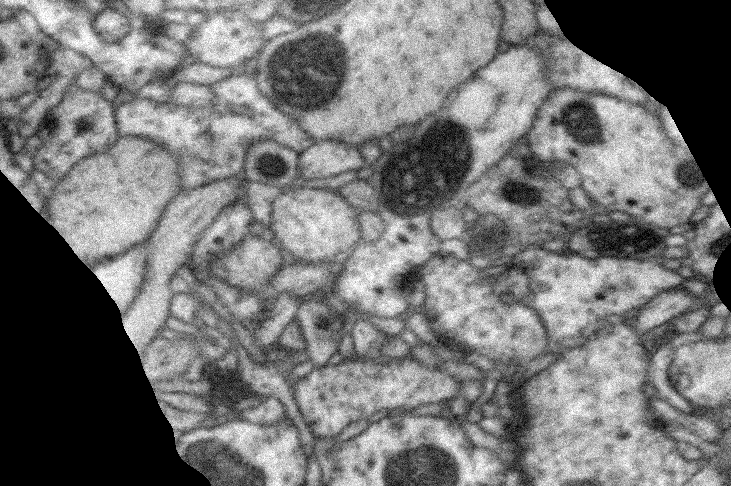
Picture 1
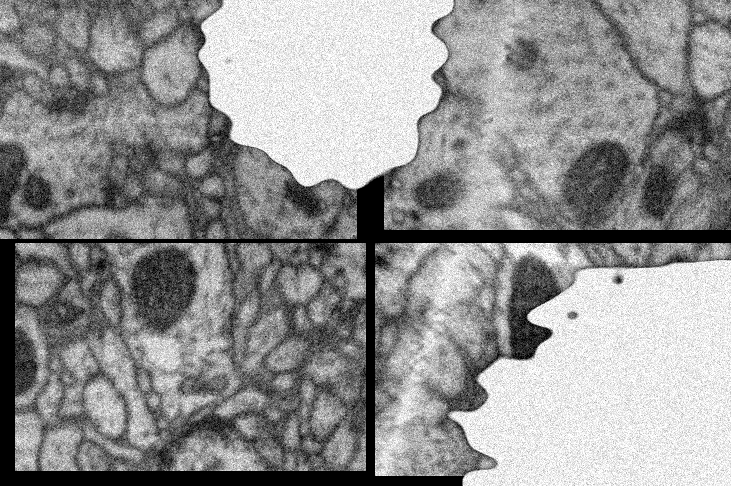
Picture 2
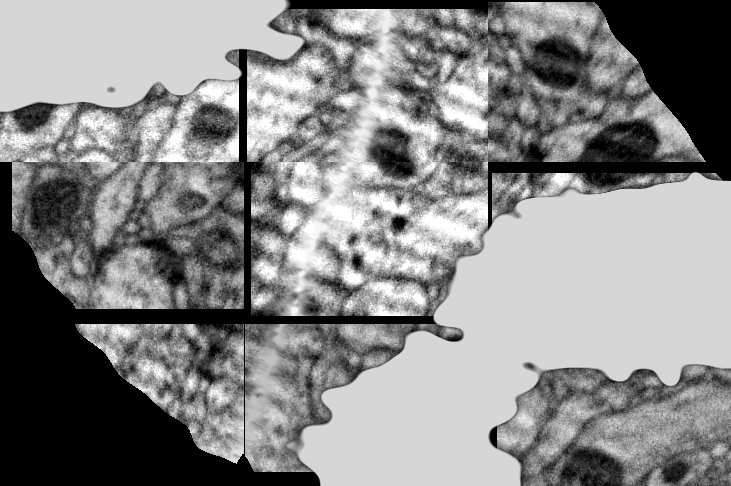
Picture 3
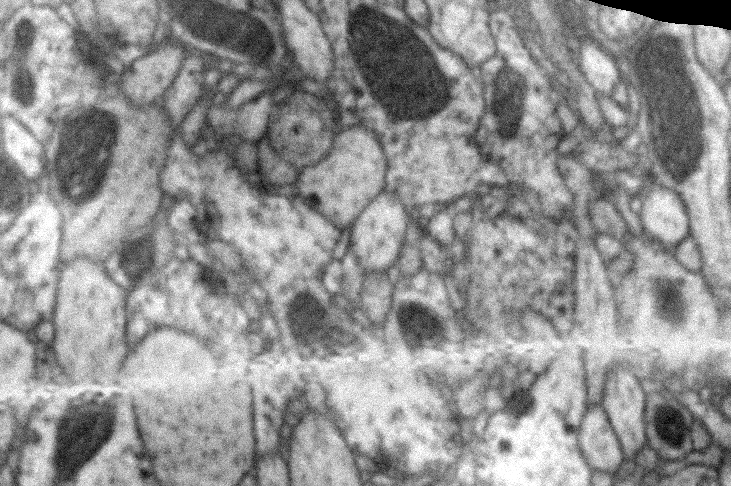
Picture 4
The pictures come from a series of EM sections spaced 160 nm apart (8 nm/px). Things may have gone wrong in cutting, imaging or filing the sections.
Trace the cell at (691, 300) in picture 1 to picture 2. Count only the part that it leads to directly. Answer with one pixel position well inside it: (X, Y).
(170, 68)

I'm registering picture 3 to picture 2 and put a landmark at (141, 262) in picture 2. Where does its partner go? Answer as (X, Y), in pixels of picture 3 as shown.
(206, 103)

